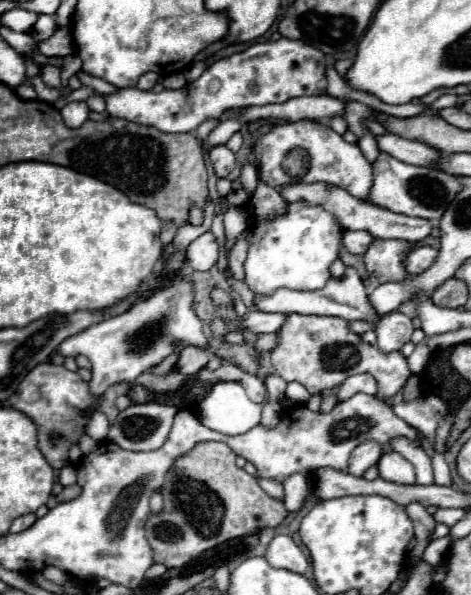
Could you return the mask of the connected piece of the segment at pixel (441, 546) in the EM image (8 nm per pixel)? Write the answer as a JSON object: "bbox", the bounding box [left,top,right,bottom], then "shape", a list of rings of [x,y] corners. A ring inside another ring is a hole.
{"bbox":[424,536,450,566],"shape":[[[448,536],[446,538],[438,538],[438,540],[432,540],[430,546],[426,548],[424,552],[424,562],[430,564],[430,566],[436,566],[448,552],[448,546],[450,546],[450,540]]]}

